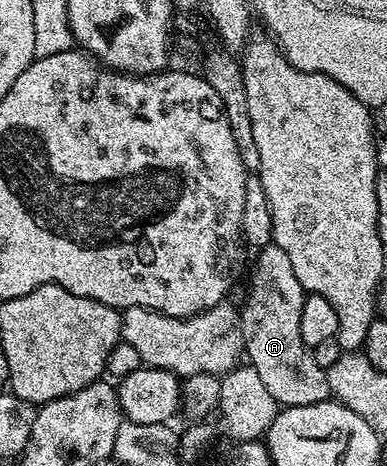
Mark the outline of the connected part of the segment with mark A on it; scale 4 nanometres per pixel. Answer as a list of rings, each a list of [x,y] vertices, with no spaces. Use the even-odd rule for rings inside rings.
[[[269,243],[260,247],[255,266],[249,280],[249,292],[245,304],[241,306],[241,335],[245,340],[244,353],[248,363],[256,368],[267,392],[271,393],[280,407],[306,407],[328,401],[332,395],[324,367],[315,360],[312,351],[304,344],[301,332],[301,316],[307,292],[302,288],[287,252],[278,245]]]

